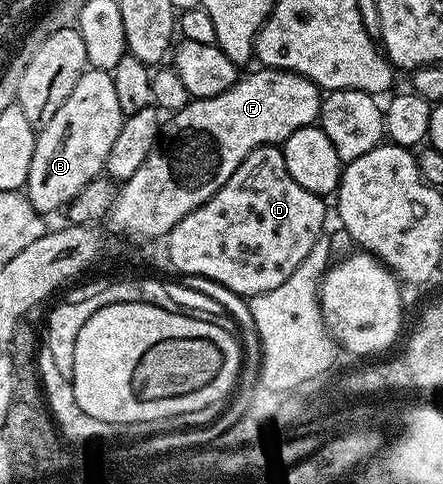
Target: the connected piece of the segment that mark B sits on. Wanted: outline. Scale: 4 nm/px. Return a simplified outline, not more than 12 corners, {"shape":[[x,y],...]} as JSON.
{"shape":[[85,69],[39,126],[26,192],[63,210],[105,172],[125,116]]}

